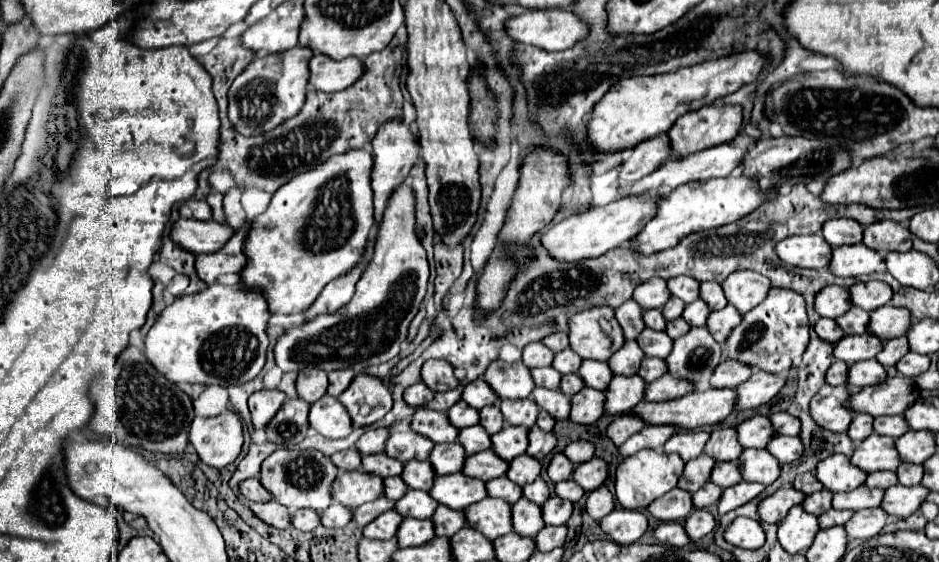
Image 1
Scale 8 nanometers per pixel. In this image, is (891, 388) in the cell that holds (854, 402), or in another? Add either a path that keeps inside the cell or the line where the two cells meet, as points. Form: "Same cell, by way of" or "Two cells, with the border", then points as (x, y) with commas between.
Same cell, by way of (872, 406)

